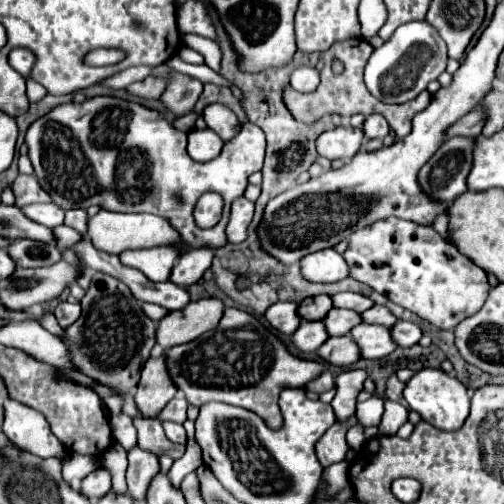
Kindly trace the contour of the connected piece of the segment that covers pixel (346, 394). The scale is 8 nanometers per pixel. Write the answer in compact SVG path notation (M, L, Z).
M346 370L336 376L336 396L332 400L336 422L346 422L350 416L354 416L356 398L364 388L362 384L366 376L366 370Z

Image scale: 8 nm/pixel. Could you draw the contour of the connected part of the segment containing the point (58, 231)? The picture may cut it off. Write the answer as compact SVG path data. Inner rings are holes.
M56 226L54 228L54 238L56 238L56 244L58 244L58 250L62 252L62 256L66 258L68 252L70 252L70 246L74 246L74 242L80 240L80 234L68 226Z

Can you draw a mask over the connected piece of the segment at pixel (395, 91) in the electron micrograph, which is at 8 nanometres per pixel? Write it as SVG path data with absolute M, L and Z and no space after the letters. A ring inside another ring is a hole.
M414 20L402 24L384 46L372 52L364 70L364 82L370 94L378 100L386 104L402 104L424 92L426 86L446 70L446 62L446 44L442 42L434 26L430 26L426 20Z

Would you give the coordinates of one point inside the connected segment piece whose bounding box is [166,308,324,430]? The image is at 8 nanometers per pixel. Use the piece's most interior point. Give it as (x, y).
(242, 363)

